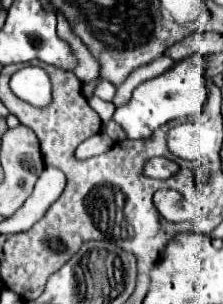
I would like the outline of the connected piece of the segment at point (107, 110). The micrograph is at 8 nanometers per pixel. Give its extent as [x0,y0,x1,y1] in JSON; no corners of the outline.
[88,96,116,124]

